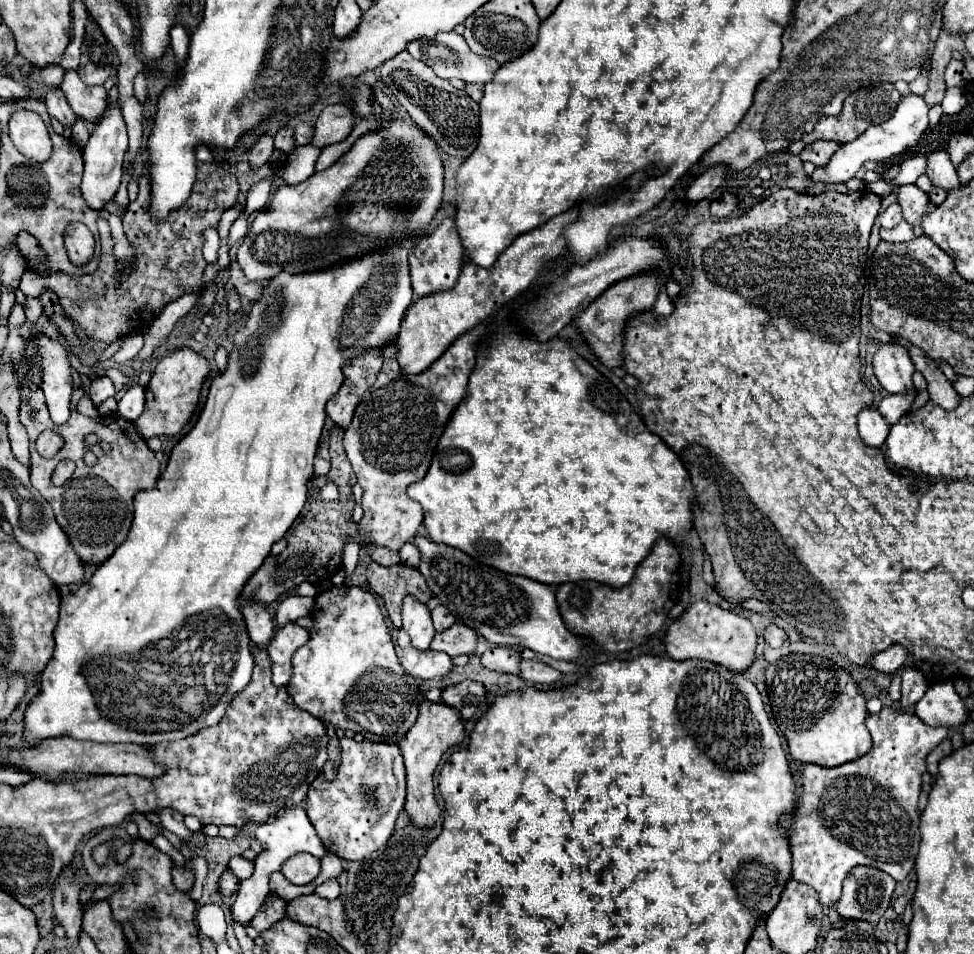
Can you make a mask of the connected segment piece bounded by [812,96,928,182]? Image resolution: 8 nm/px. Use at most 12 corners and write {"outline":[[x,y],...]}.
{"outline":[[904,96],[890,120],[840,146],[816,182],[848,182],[866,160],[914,146],[928,126],[922,96]]}

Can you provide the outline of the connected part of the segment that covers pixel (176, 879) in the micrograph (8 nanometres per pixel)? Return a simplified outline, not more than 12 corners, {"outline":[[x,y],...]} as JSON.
{"outline":[[184,866],[172,868],[172,882],[176,890],[190,892],[194,876]]}

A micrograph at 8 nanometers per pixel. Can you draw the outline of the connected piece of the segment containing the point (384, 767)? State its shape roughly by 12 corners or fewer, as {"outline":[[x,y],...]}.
{"outline":[[340,740],[306,814],[324,848],[362,862],[406,800],[398,744]]}

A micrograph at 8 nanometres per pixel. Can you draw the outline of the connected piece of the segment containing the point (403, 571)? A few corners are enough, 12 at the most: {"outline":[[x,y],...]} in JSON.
{"outline":[[368,564],[368,584],[400,628],[402,600],[432,598],[416,568]]}

